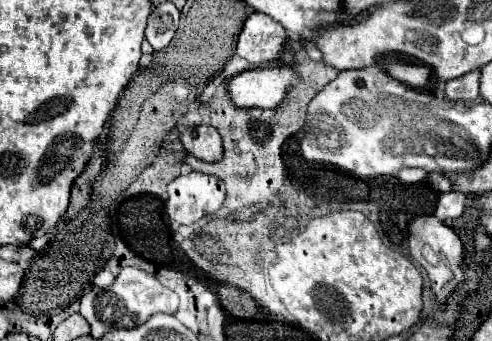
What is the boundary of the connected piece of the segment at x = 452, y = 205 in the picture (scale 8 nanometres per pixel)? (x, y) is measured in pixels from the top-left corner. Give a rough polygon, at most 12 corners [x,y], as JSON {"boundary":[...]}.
{"boundary":[[461,192],[439,196],[435,216],[439,220],[459,218],[467,196]]}

